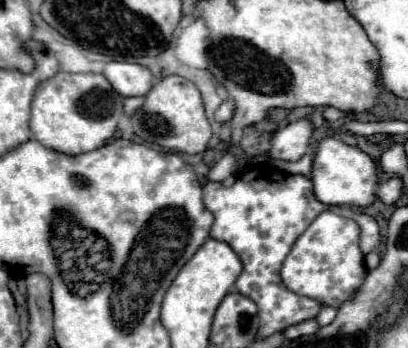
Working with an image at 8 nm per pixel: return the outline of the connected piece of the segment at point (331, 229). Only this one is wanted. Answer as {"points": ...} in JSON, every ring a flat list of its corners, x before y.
{"points":[[323,211,297,239,291,253,287,255,281,269,285,287,289,287,297,295,317,299,323,305,331,307,337,307,341,301,349,299,357,291,357,287,361,287,367,275,363,253,359,249,359,235,361,229,353,219]]}

